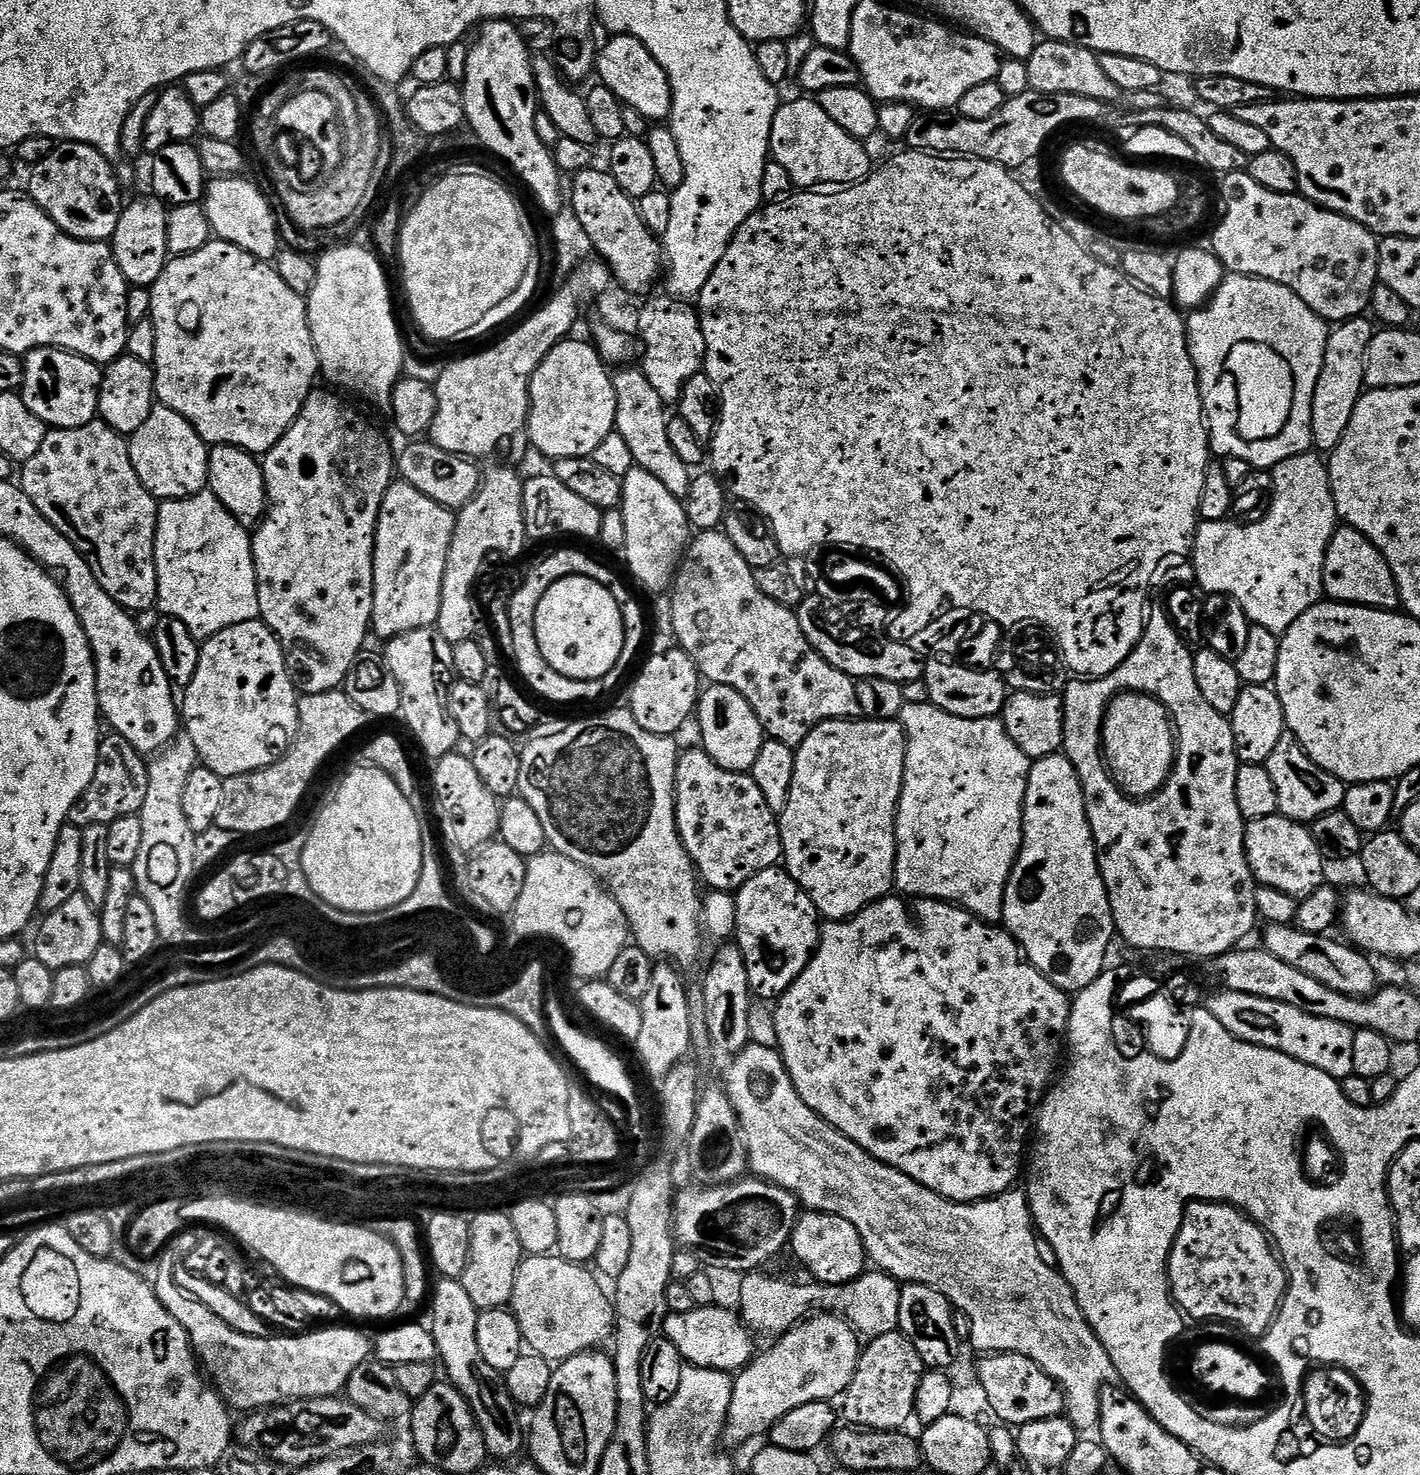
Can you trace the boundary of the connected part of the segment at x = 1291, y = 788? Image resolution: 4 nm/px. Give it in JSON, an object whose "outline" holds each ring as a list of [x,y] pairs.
{"outline":[[[1284,731],[1278,738],[1274,754],[1270,754],[1267,765],[1270,779],[1274,781],[1274,791],[1278,794],[1279,815],[1296,820],[1300,824],[1311,825],[1313,820],[1322,818],[1327,812],[1339,812],[1344,807],[1346,785],[1334,774],[1322,770],[1301,748],[1293,732]]]}

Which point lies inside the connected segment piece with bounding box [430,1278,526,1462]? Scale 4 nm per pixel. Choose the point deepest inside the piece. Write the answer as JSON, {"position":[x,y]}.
{"position":[454,1324]}

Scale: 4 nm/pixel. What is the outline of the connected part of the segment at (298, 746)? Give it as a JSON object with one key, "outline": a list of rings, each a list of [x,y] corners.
{"outline":[[[333,690],[322,694],[304,694],[299,697],[300,725],[296,740],[278,762],[262,770],[229,776],[224,781],[222,806],[218,809],[216,827],[237,834],[243,832],[268,832],[280,828],[296,812],[296,807],[304,800],[312,779],[320,772],[320,767],[366,723],[364,711],[343,690]]]}

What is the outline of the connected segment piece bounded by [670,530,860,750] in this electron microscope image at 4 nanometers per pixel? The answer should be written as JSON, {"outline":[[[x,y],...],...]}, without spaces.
{"outline":[[[723,530],[696,532],[691,537],[687,551],[684,552],[683,559],[679,563],[679,571],[676,573],[674,587],[671,589],[670,595],[673,602],[672,636],[675,643],[683,648],[687,656],[695,662],[701,677],[708,684],[730,686],[730,690],[738,690],[738,694],[742,694],[742,698],[746,698],[746,702],[750,702],[754,714],[758,714],[760,725],[764,727],[764,735],[767,739],[786,742],[786,746],[795,750],[800,747],[806,738],[806,734],[810,734],[810,730],[814,730],[822,722],[827,720],[855,720],[860,716],[856,680],[842,670],[835,668],[830,662],[826,662],[826,658],[822,658],[822,654],[818,654],[818,650],[814,650],[814,646],[808,641],[806,634],[802,634],[800,617],[793,609],[774,602],[774,598],[766,598],[766,594],[762,594],[762,590],[758,590],[754,569],[748,565],[746,558],[742,558],[742,554],[738,554],[734,542],[730,542],[730,538]]]}

